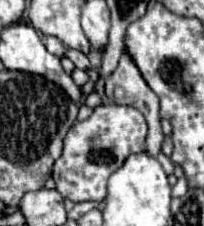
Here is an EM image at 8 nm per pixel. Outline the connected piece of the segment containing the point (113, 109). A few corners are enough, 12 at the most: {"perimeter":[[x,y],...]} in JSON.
{"perimeter":[[96,106],[54,162],[56,190],[102,200],[108,178],[144,152],[132,106]]}

